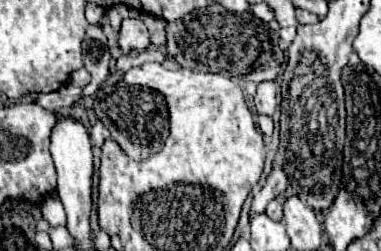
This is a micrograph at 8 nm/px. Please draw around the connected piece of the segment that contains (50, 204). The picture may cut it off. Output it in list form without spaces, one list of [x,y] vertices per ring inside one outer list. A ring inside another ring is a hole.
[[[47,198],[43,204],[41,204],[41,212],[43,212],[43,218],[53,226],[63,226],[65,224],[65,210],[63,210],[63,204],[57,200],[57,198]]]

